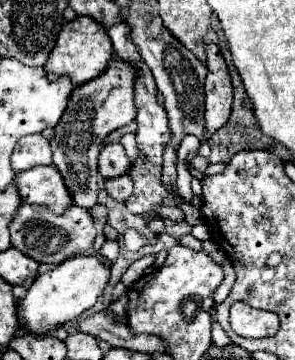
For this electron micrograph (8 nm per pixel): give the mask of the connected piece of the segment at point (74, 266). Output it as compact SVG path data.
M96 254L74 256L58 264L54 270L44 272L30 286L24 300L18 302L18 320L32 332L52 332L56 326L76 320L84 310L92 308L102 294L110 278L110 266L106 266Z

